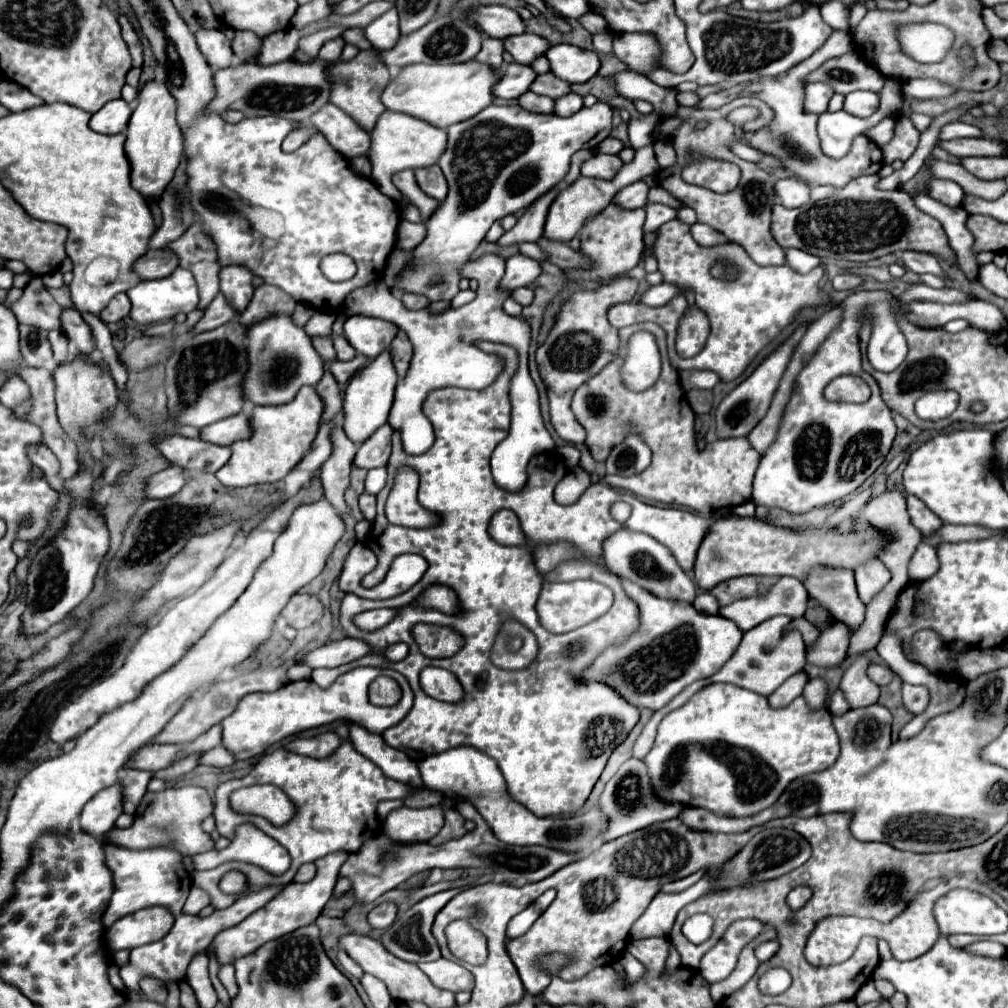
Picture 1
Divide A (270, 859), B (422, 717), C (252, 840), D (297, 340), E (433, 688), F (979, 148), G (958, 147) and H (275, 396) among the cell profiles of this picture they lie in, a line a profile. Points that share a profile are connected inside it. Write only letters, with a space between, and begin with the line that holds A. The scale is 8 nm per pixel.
A C
B
D H
E
F G

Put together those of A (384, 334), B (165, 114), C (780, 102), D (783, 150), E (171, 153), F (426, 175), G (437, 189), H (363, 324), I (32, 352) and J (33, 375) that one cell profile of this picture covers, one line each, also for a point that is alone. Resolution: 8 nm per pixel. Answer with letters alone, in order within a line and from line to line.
A H
B E
C D
F G
I
J

